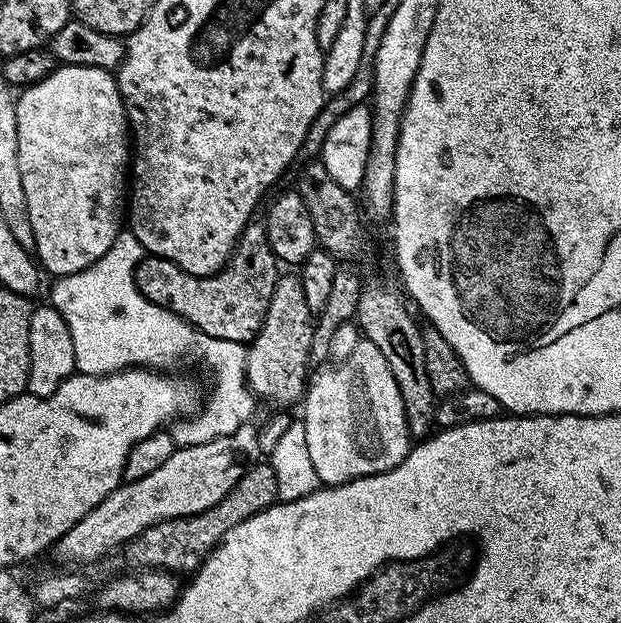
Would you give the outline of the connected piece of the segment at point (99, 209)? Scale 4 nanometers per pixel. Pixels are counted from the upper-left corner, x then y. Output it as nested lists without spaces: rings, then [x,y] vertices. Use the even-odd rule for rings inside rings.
[[[58,65],[50,75],[26,87],[17,96],[17,101],[16,130],[20,136],[20,174],[24,180],[24,194],[28,196],[28,217],[32,221],[37,262],[43,272],[51,271],[51,276],[54,277],[80,273],[80,269],[88,269],[88,265],[100,261],[100,257],[104,257],[104,253],[112,249],[112,241],[116,241],[118,232],[124,227],[124,200],[128,195],[128,164],[132,159],[132,136],[126,122],[122,94],[118,91],[118,80],[104,69]]]

